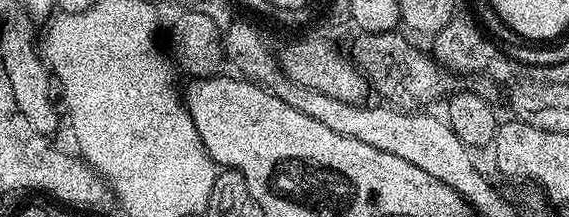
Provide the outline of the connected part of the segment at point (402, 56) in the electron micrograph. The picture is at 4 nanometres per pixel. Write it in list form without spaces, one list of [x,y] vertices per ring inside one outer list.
[[[400,31],[391,33],[366,34],[351,49],[351,56],[368,79],[375,94],[383,96],[390,105],[403,110],[419,110],[425,104],[446,99],[454,93],[457,82],[450,69],[440,64],[430,53],[413,46]]]

